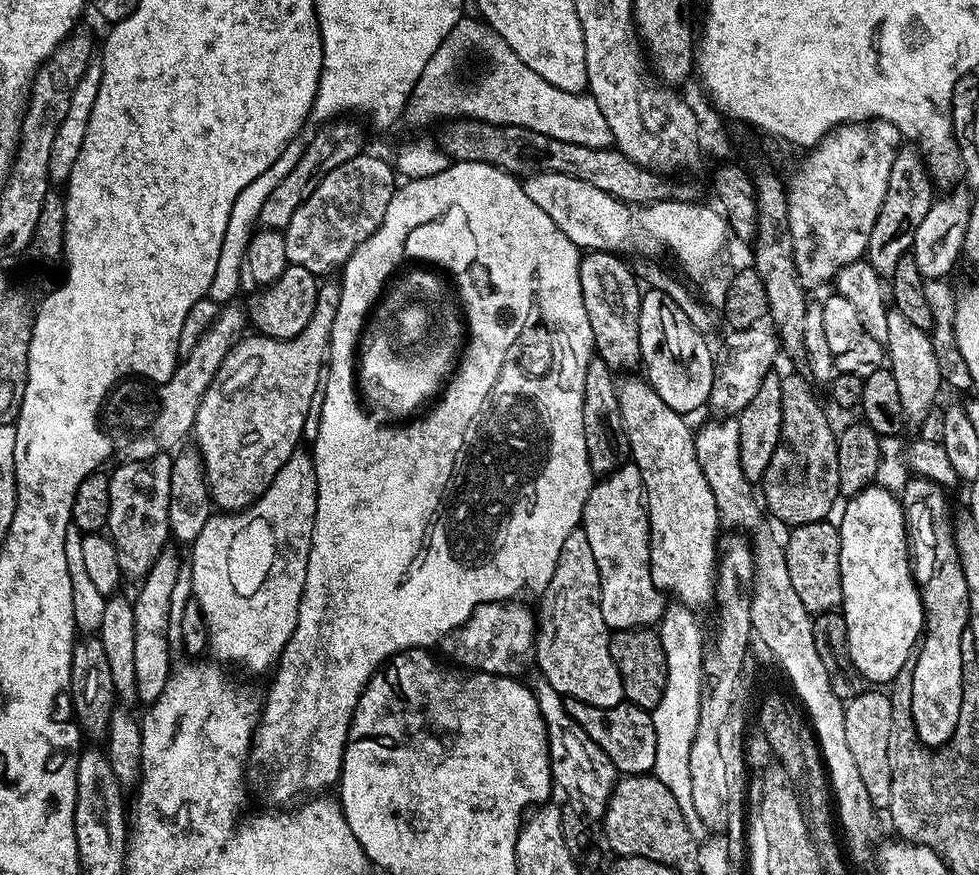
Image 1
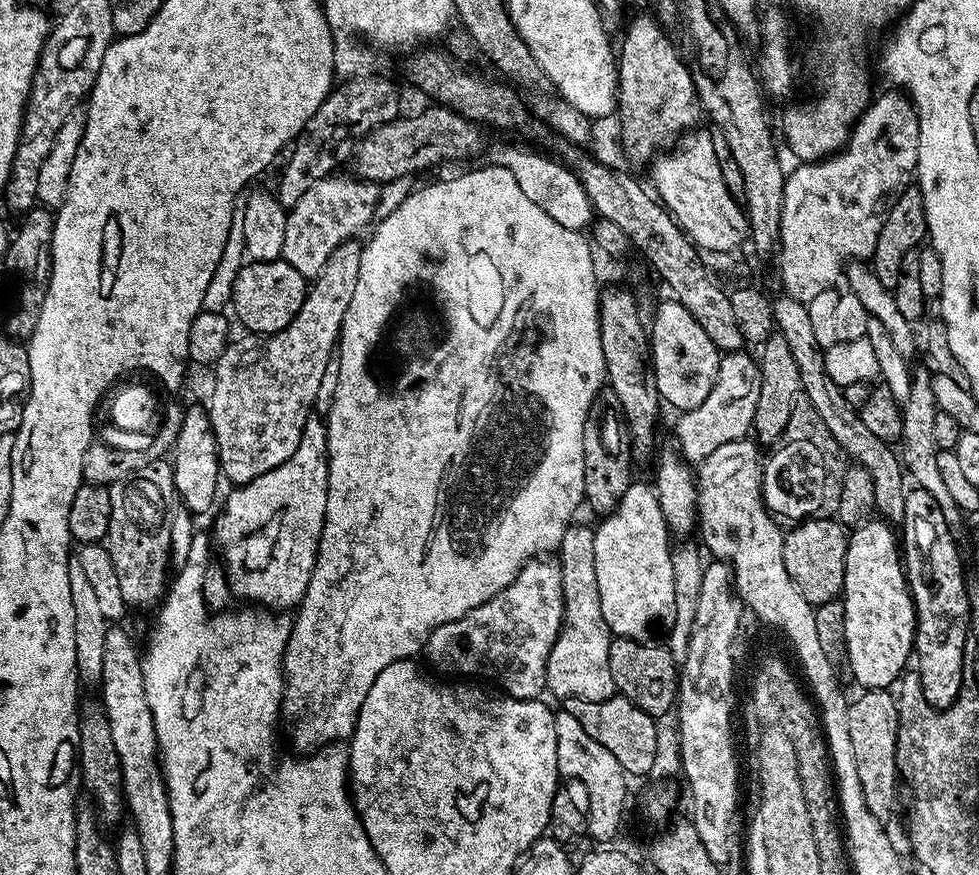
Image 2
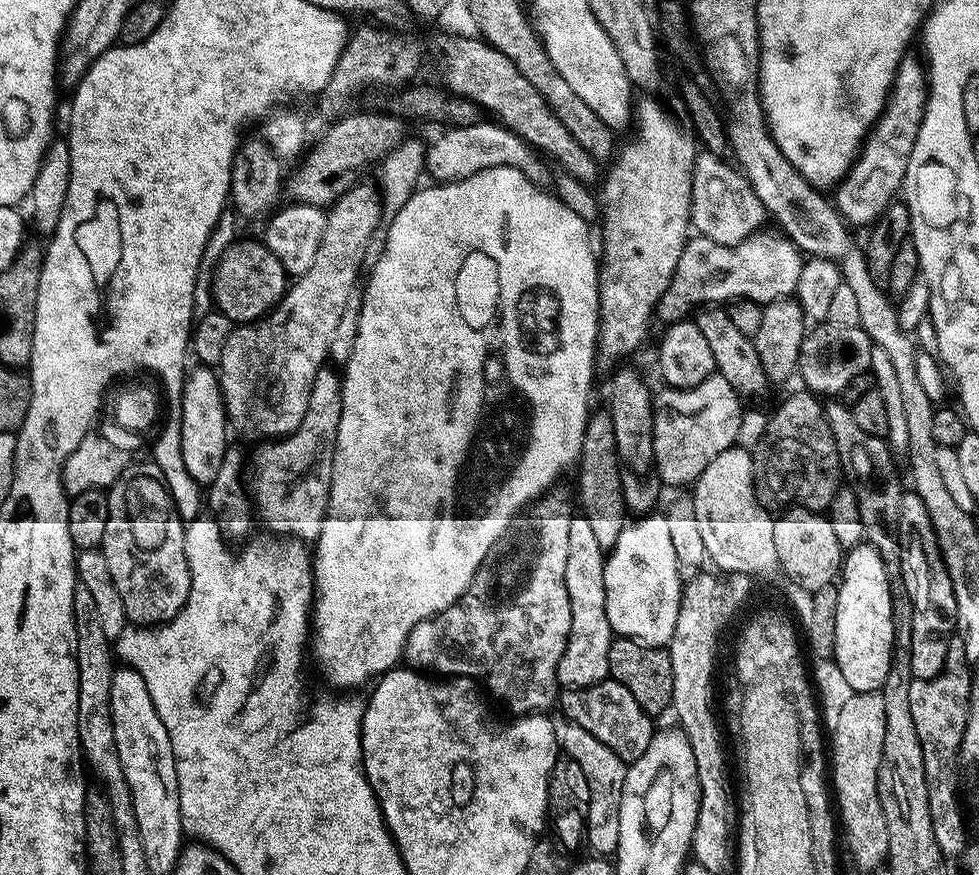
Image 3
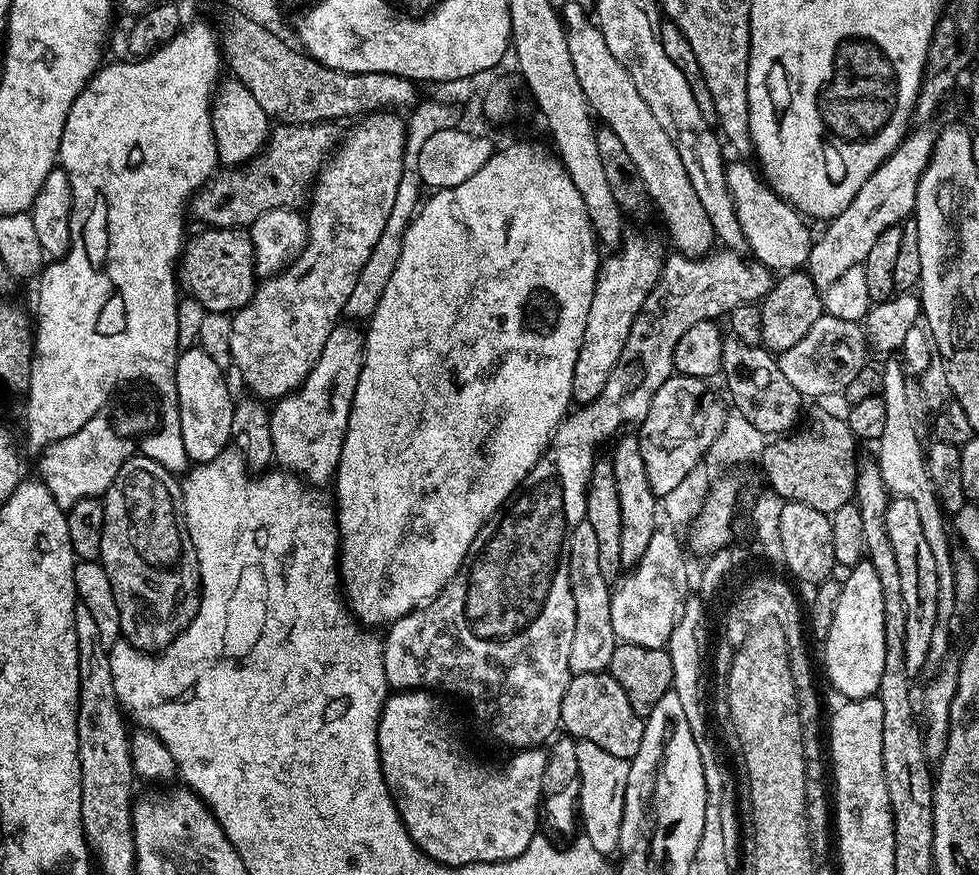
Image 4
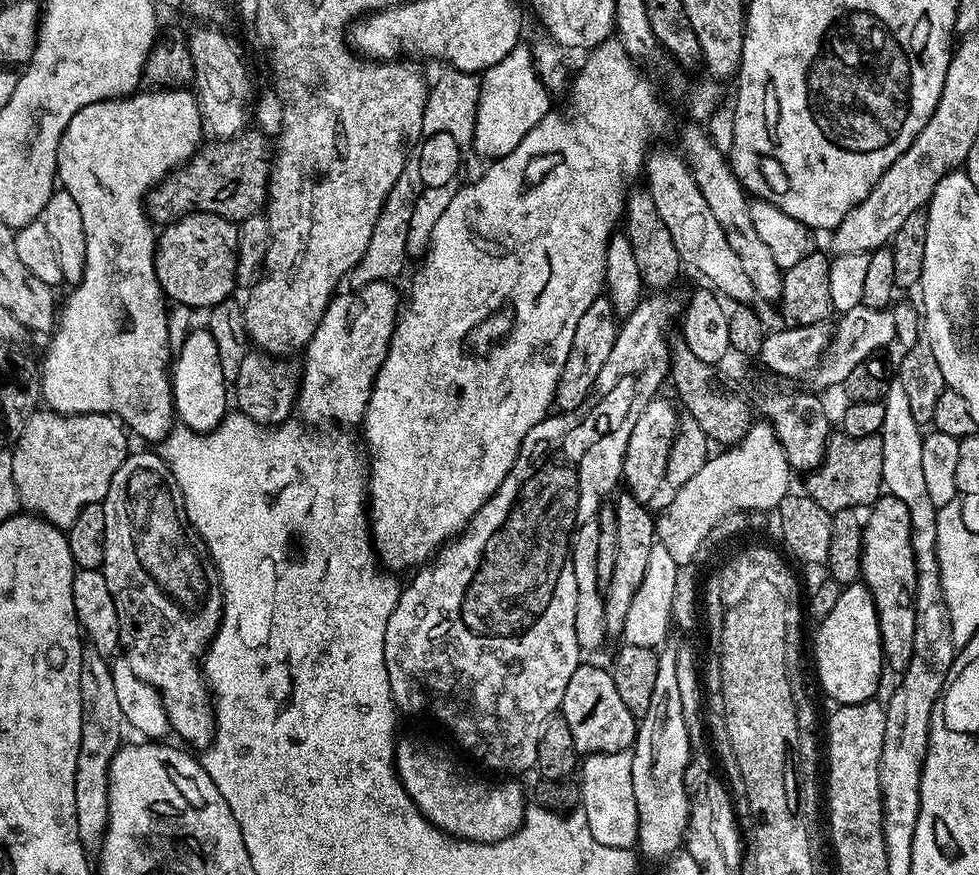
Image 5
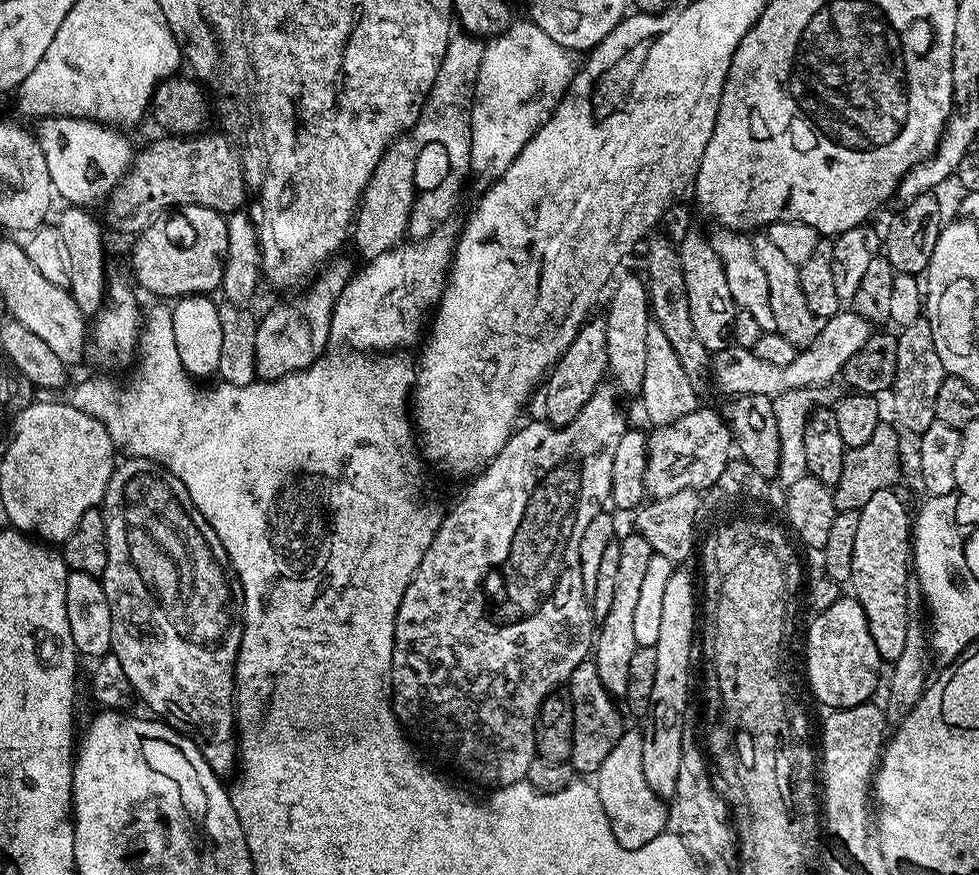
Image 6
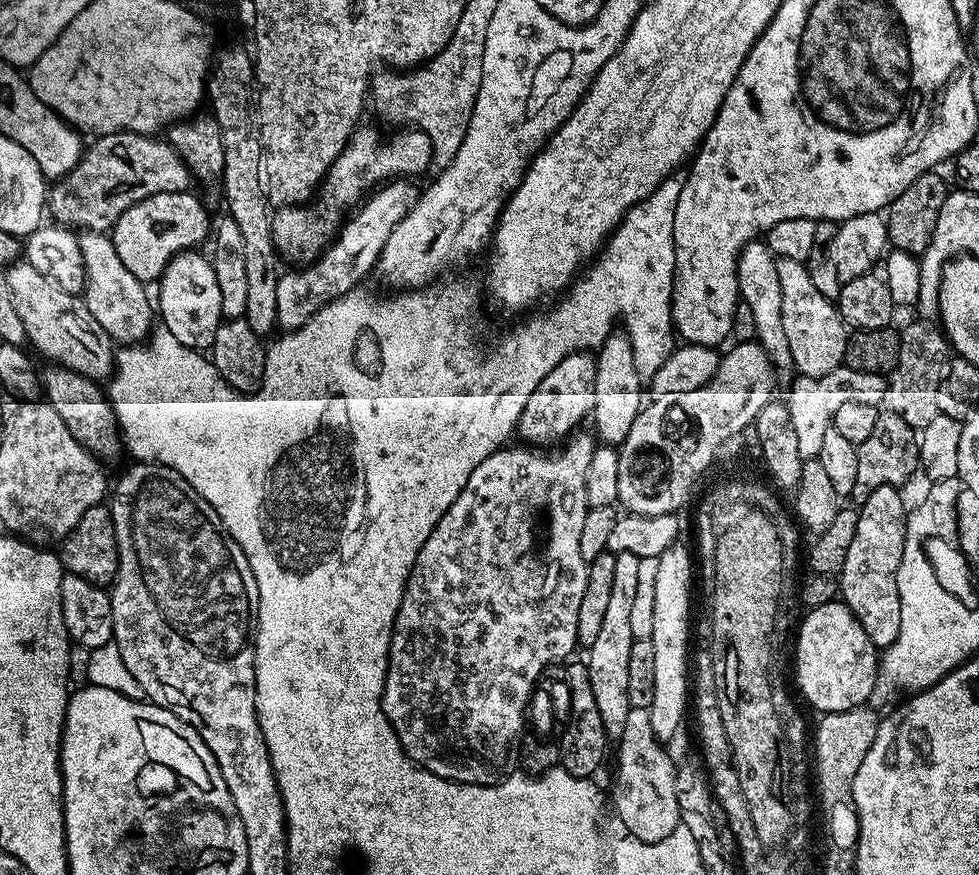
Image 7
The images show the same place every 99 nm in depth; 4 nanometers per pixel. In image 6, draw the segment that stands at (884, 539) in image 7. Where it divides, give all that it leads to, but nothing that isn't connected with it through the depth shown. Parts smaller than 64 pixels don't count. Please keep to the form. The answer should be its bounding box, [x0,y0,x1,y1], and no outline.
[851,488,910,662]

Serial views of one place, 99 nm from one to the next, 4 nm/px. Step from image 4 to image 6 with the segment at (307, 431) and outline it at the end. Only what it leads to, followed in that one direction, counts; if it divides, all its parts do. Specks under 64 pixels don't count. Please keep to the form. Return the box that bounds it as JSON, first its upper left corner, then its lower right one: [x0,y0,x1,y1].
[330,222,458,354]

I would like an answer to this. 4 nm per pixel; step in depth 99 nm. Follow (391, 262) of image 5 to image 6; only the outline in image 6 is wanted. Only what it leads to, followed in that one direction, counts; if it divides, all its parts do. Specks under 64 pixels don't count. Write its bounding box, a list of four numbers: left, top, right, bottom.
[352,156,418,261]

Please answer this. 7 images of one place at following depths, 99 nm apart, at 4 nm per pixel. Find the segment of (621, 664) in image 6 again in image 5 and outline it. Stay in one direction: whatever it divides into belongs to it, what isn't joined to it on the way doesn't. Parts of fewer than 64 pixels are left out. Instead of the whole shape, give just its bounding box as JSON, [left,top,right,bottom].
[602,495,658,634]

